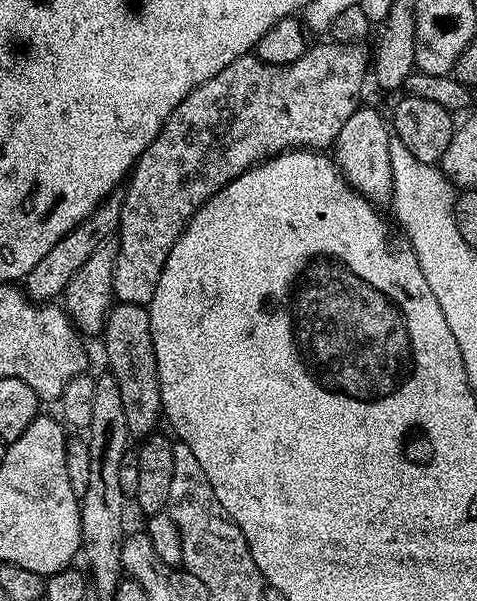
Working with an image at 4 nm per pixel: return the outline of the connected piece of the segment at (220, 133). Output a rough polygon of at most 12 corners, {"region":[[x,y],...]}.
{"region":[[366,45],[254,53],[181,100],[123,190],[116,299],[150,307],[225,184],[334,147]]}

